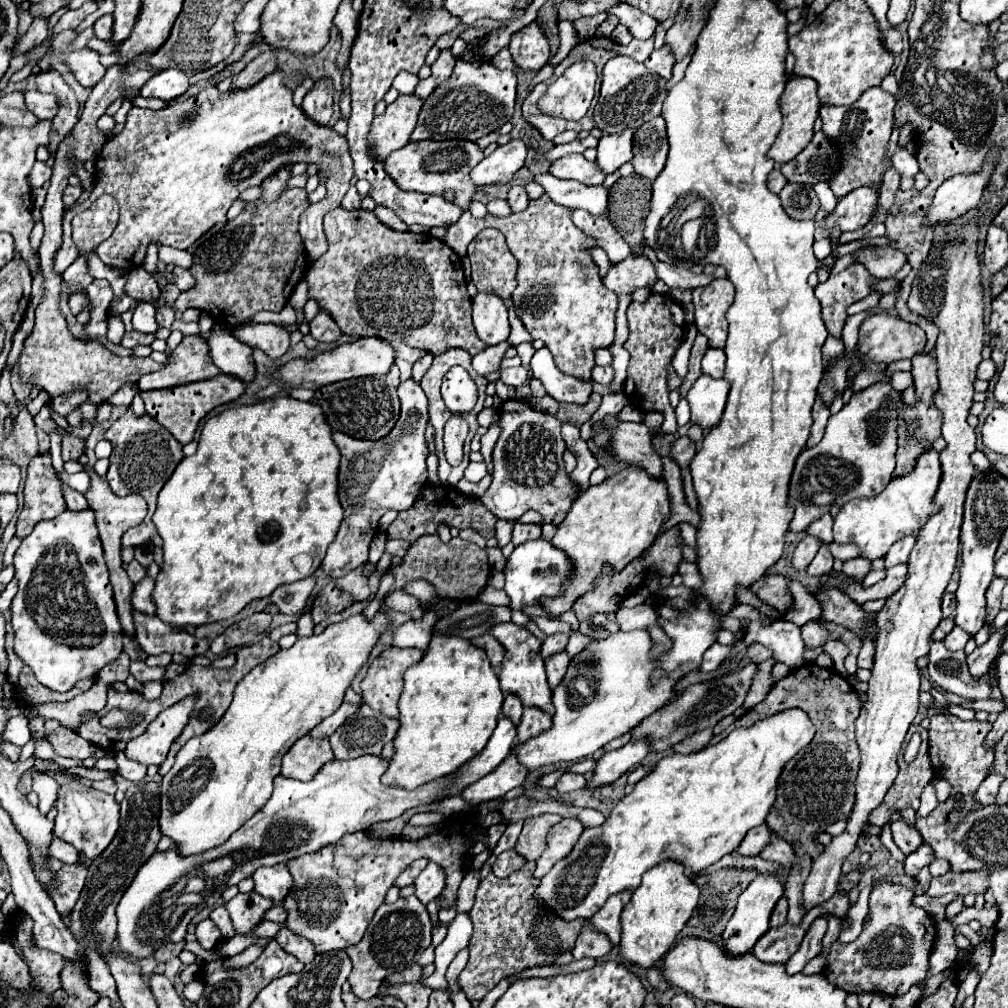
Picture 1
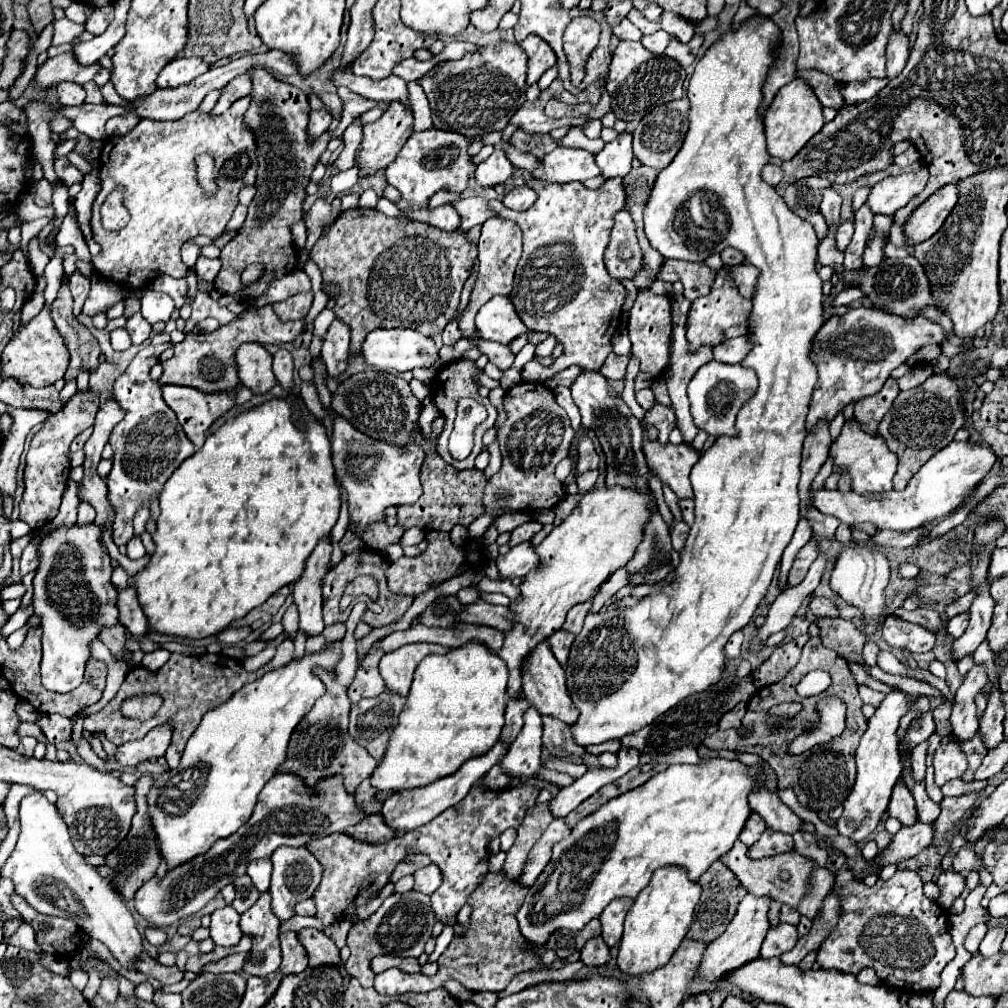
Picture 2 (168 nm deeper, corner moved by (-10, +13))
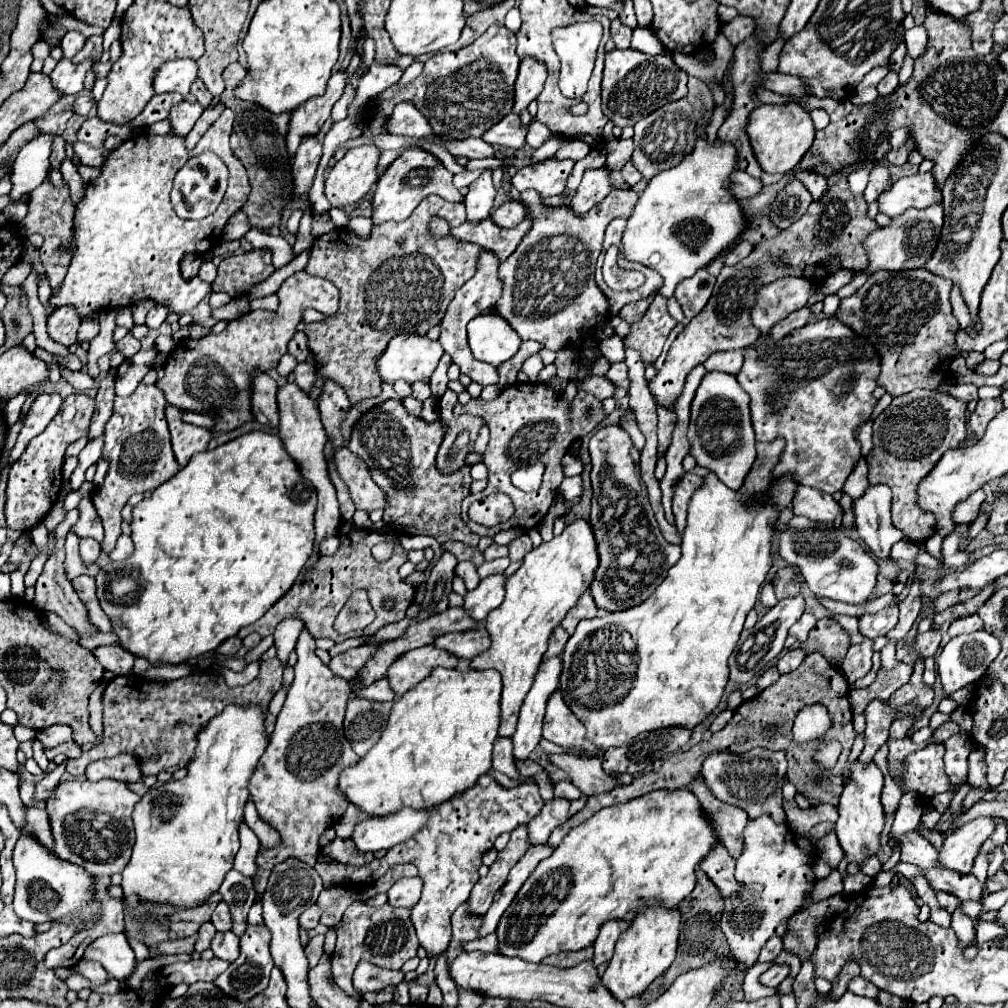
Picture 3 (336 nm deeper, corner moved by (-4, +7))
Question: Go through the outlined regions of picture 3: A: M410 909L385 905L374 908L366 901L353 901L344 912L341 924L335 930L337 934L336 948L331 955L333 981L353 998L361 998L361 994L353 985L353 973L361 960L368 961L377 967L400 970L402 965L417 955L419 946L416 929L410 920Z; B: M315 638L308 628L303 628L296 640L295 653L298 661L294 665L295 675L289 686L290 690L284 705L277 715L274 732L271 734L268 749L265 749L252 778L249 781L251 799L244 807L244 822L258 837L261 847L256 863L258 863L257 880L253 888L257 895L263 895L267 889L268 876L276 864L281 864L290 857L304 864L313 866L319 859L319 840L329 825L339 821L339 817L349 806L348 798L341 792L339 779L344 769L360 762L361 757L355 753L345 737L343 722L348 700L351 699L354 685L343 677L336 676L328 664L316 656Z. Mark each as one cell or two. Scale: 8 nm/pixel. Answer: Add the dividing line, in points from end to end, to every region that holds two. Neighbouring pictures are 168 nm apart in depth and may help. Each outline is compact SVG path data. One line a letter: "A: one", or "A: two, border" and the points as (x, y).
A: one
B: two, border (251, 799), (258, 815), (270, 824), (281, 838), (281, 842), (274, 847), (261, 846)

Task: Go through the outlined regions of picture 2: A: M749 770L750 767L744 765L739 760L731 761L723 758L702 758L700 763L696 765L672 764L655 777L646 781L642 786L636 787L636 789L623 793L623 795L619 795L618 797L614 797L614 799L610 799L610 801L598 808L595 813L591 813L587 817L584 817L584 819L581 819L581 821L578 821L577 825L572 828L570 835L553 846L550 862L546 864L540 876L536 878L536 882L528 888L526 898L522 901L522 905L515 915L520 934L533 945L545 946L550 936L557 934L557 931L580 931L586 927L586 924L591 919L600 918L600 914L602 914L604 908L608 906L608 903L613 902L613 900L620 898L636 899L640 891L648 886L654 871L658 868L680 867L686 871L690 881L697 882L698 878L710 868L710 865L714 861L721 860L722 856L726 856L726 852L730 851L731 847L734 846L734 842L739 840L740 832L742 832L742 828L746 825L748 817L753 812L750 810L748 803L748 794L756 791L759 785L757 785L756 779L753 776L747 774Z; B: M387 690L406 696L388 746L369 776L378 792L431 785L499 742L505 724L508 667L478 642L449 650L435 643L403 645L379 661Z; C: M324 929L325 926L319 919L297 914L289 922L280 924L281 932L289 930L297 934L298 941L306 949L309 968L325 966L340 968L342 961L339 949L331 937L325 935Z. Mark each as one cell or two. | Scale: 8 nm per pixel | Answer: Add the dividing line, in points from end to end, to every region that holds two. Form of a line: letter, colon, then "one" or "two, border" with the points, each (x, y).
A: one
B: two, border (449, 650), (430, 653), (417, 665), (413, 672), (413, 679), (407, 696)
C: two, border (322, 930), (317, 927), (304, 927), (296, 933)

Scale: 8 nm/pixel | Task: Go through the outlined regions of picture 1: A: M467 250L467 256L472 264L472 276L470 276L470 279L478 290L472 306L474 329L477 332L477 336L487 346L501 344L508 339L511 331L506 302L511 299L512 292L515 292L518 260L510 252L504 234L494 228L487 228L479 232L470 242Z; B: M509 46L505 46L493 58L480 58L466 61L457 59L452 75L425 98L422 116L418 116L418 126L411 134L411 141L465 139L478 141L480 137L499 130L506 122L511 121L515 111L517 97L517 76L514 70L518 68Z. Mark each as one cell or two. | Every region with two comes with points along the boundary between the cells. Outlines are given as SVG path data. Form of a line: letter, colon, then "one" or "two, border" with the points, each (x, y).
A: two, border (478, 291), (493, 291), (505, 302)
B: two, border (486, 61), (495, 67), (513, 71)

